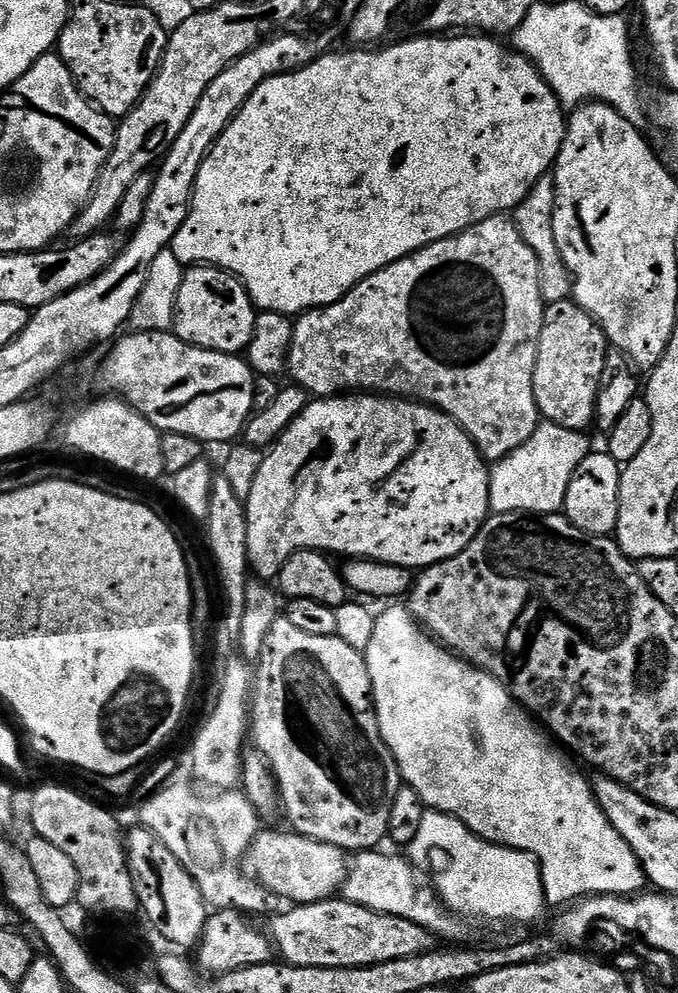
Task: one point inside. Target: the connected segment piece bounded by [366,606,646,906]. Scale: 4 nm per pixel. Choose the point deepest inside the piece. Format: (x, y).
(460, 739)

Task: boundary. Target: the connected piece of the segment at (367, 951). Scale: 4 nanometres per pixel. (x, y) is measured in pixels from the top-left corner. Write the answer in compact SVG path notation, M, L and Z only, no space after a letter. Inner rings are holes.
M331 898L316 901L313 904L298 904L289 907L289 912L271 917L272 932L270 940L275 951L282 955L283 963L294 966L322 966L323 968L353 968L354 966L370 966L390 962L394 958L410 958L423 952L430 952L434 947L431 932L414 922L406 922L406 918L387 916L381 912L370 910L366 906L358 906L343 898Z

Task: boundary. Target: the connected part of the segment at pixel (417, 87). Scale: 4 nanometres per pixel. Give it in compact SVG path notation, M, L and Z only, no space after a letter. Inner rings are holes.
M433 34L431 36L417 36L411 40L392 42L387 46L376 46L371 50L352 50L356 52L332 50L327 55L317 57L315 61L303 68L293 72L285 72L283 75L274 75L269 77L268 80L262 81L257 86L257 89L250 94L249 100L240 108L240 112L226 126L224 133L218 137L216 144L209 150L208 156L201 164L196 188L193 190L192 202L189 206L188 217L170 245L172 252L178 258L178 262L185 266L223 268L225 272L231 272L233 276L241 280L252 303L256 305L260 312L277 312L283 316L296 318L303 313L311 312L314 308L327 308L329 304L338 302L354 286L358 286L366 278L370 278L370 274L374 274L402 258L412 256L419 248L425 248L434 242L445 240L451 236L457 236L460 232L465 232L467 228L472 228L478 222L482 222L491 216L511 213L520 205L522 198L526 198L526 194L530 194L532 185L537 184L543 176L547 176L553 171L558 154L562 150L564 136L568 133L568 121L565 109L560 107L554 90L550 90L550 86L542 78L540 71L527 58L509 47L507 43L504 43L505 45L499 44L496 40L499 39L488 34Z

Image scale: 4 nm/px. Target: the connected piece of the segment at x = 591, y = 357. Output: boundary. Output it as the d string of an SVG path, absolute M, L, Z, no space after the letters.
M569 298L545 307L534 366L534 398L541 417L547 423L566 426L566 430L575 432L593 427L596 399L609 347L596 319L586 314L575 300Z

